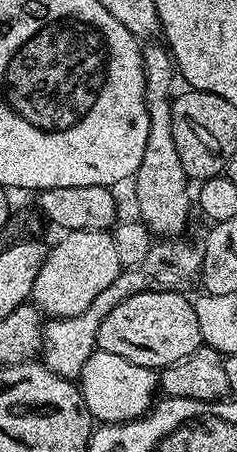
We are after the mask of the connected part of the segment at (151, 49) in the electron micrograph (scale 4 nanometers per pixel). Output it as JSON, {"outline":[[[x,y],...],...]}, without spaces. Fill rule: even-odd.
{"outline":[[[147,43],[142,46],[141,52],[143,54],[143,74],[145,75],[145,107],[147,108],[147,114],[149,115],[149,139],[145,139],[145,155],[141,155],[141,167],[137,167],[135,176],[133,178],[133,184],[135,184],[135,205],[139,208],[139,213],[137,213],[138,220],[142,221],[144,225],[147,226],[149,232],[151,232],[156,238],[159,239],[175,239],[180,236],[179,233],[187,225],[187,220],[191,217],[191,209],[193,213],[193,193],[187,190],[187,184],[189,184],[189,178],[185,167],[181,167],[181,155],[177,155],[177,145],[173,143],[173,121],[171,119],[171,108],[175,102],[175,98],[179,96],[180,93],[187,92],[189,86],[186,81],[184,81],[183,76],[179,73],[179,68],[175,65],[175,59],[171,56],[171,50],[167,48],[166,44],[159,43],[159,45],[151,45],[155,43]]]}

